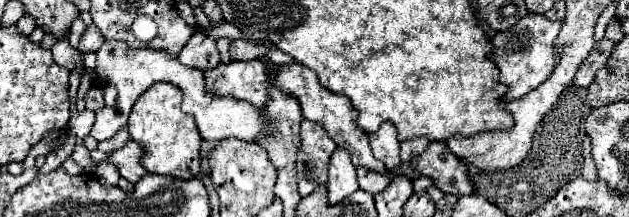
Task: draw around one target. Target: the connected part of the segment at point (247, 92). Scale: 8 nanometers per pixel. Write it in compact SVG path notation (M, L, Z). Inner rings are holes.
M260 60L230 62L206 70L206 90L218 98L236 98L260 108L266 104L266 68Z

